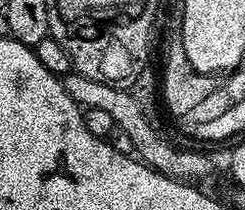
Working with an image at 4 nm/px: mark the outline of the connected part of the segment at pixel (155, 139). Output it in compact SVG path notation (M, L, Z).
M76 72L64 75L63 81L71 100L75 100L78 106L82 108L100 108L102 112L108 112L111 115L113 125L123 128L124 133L128 135L134 145L136 157L145 165L158 170L163 176L175 178L179 182L201 184L201 181L212 172L213 162L207 155L200 154L197 150L180 150L179 147L172 146L160 134L162 131L153 126L151 120L147 120L147 116L143 116L143 108L139 108L139 104L128 89L103 84L99 80L91 80L87 76Z

